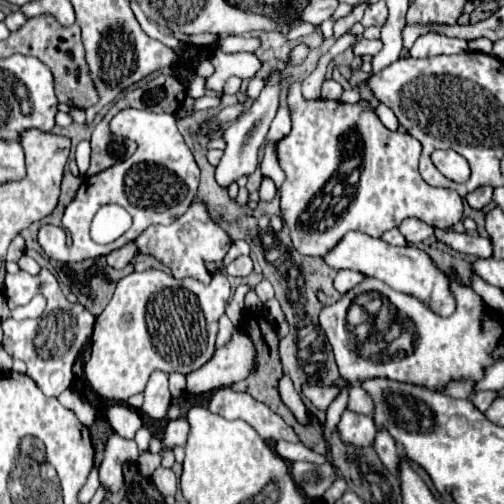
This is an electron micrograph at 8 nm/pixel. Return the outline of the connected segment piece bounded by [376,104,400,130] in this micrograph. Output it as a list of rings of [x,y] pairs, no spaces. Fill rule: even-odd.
[[[380,104],[378,108],[376,108],[376,112],[378,112],[378,118],[382,120],[382,124],[386,126],[386,128],[390,128],[390,130],[396,130],[400,124],[398,124],[398,118],[394,116],[394,112],[388,108],[388,106],[384,106],[384,104]]]

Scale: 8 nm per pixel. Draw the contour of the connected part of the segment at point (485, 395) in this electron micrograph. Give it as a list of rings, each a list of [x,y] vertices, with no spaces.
[[[478,390],[477,392],[472,392],[470,400],[472,400],[472,404],[474,404],[478,410],[486,410],[498,397],[499,394],[496,391]]]

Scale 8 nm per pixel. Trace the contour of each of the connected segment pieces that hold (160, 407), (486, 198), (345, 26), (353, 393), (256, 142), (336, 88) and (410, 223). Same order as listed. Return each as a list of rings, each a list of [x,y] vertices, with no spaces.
[[[152,372],[148,384],[144,388],[144,404],[142,412],[154,420],[162,420],[172,404],[172,396],[168,392],[168,374]]]
[[[478,188],[478,192],[470,192],[466,202],[472,210],[484,210],[492,200],[492,188]]]
[[[344,16],[344,18],[338,18],[338,20],[334,22],[334,26],[336,26],[336,28],[334,28],[334,36],[336,36],[336,38],[344,36],[346,32],[350,32],[350,28],[352,28],[354,24],[356,24],[356,22],[354,22],[354,20],[350,18],[350,16]]]
[[[354,384],[350,388],[350,404],[348,404],[348,408],[358,408],[358,412],[366,412],[366,414],[374,412],[374,402],[372,402],[370,394],[366,394],[366,390],[360,384]]]
[[[272,72],[268,76],[268,86],[262,90],[262,94],[254,100],[254,104],[240,114],[240,118],[236,122],[232,122],[232,126],[224,132],[224,140],[226,140],[226,150],[224,156],[220,160],[220,164],[216,166],[216,178],[218,184],[222,186],[230,186],[232,180],[238,180],[240,176],[248,176],[256,170],[258,166],[258,148],[264,144],[266,132],[270,128],[270,122],[274,120],[276,112],[278,112],[278,104],[280,104],[280,96],[282,96],[282,74],[280,72]]]
[[[326,80],[326,82],[324,82],[324,88],[322,88],[321,91],[321,98],[340,100],[342,93],[343,88],[338,82],[334,82],[334,80]]]
[[[406,218],[400,224],[400,232],[404,234],[404,238],[408,240],[408,244],[420,244],[422,240],[426,240],[428,236],[434,234],[434,228],[428,226],[426,222],[418,220],[418,218]]]

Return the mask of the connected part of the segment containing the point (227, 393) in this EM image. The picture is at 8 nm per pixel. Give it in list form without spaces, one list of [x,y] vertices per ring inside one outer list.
[[[228,388],[216,390],[216,392],[212,392],[212,400],[210,400],[208,408],[228,420],[236,420],[236,418],[246,420],[264,440],[300,442],[294,428],[290,428],[276,412],[266,408],[266,404],[254,400],[250,394],[234,392]]]

